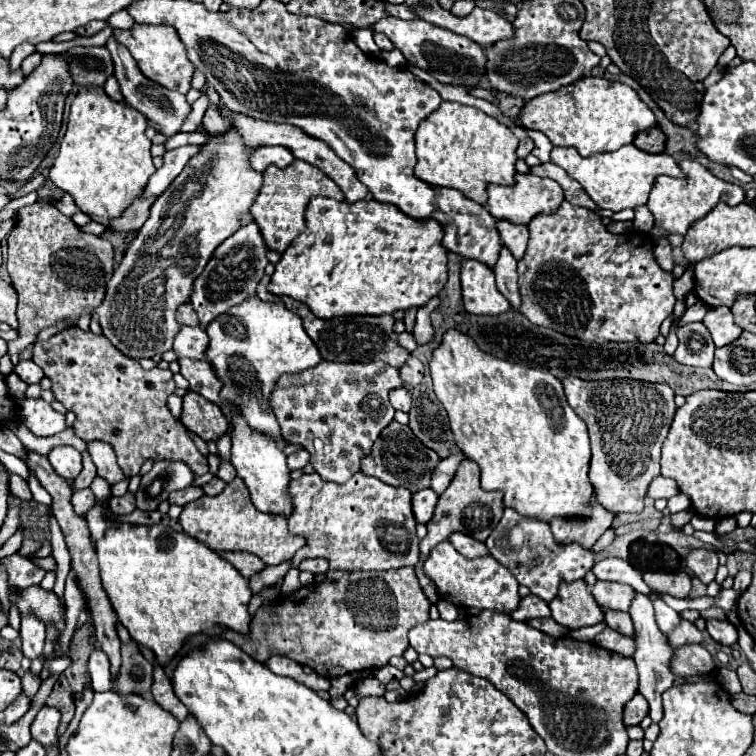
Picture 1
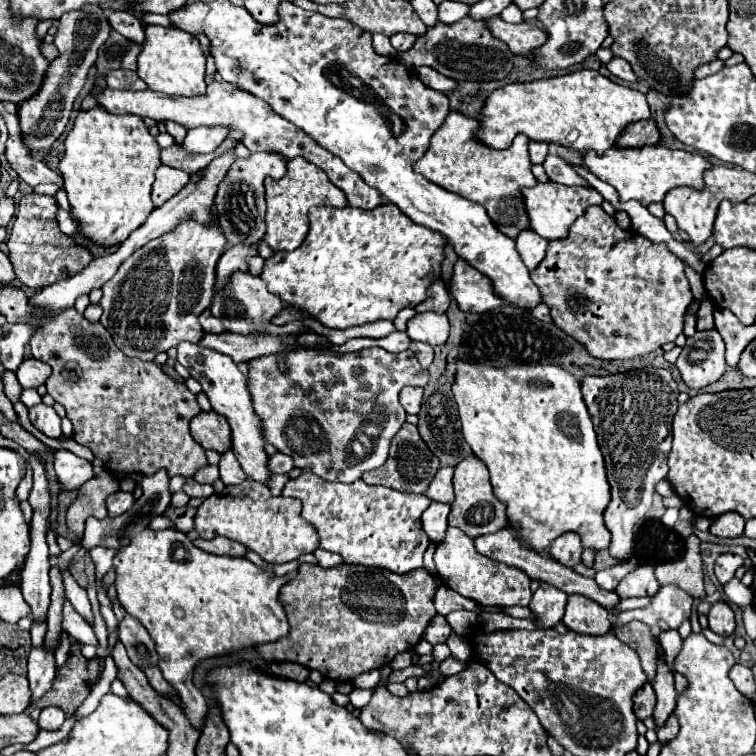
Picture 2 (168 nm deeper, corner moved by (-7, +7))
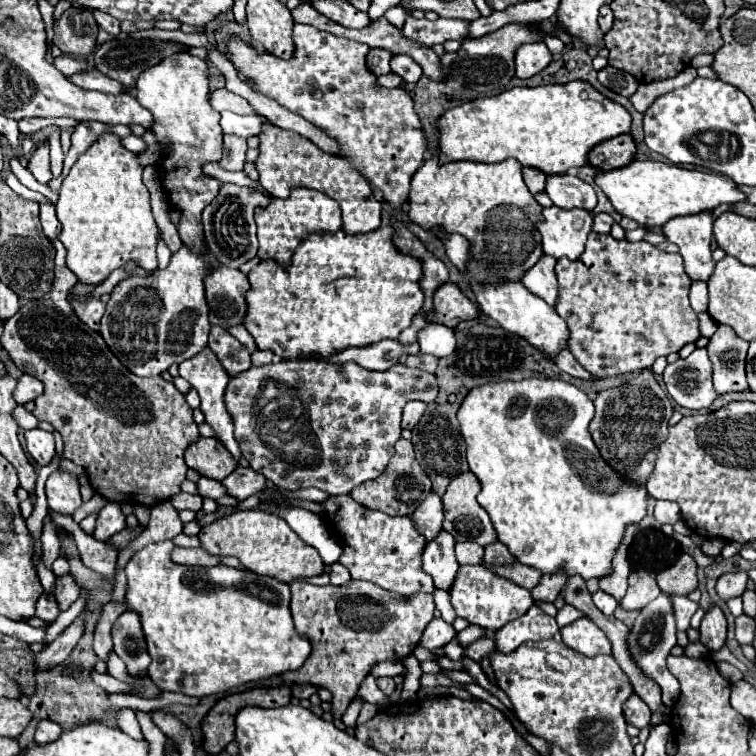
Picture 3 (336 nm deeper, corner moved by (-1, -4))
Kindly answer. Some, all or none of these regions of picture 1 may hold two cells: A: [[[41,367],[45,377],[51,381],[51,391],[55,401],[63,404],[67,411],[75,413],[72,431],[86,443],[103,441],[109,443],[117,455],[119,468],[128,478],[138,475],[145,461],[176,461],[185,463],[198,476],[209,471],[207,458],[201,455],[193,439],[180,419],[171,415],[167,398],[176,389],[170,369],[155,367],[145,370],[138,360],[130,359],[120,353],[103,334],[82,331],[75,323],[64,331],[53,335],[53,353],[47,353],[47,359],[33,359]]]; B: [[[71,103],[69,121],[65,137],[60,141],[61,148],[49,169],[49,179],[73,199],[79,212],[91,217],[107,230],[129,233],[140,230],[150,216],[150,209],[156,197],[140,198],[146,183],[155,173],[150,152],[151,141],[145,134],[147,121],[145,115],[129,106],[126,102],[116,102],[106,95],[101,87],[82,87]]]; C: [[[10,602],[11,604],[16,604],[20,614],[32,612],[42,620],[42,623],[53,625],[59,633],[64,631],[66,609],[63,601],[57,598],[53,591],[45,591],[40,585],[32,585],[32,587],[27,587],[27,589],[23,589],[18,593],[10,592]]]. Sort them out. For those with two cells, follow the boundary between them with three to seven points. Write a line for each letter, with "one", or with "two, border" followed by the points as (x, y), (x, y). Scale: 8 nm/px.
A: one
B: two, border (139, 197), (111, 222), (113, 229)
C: one

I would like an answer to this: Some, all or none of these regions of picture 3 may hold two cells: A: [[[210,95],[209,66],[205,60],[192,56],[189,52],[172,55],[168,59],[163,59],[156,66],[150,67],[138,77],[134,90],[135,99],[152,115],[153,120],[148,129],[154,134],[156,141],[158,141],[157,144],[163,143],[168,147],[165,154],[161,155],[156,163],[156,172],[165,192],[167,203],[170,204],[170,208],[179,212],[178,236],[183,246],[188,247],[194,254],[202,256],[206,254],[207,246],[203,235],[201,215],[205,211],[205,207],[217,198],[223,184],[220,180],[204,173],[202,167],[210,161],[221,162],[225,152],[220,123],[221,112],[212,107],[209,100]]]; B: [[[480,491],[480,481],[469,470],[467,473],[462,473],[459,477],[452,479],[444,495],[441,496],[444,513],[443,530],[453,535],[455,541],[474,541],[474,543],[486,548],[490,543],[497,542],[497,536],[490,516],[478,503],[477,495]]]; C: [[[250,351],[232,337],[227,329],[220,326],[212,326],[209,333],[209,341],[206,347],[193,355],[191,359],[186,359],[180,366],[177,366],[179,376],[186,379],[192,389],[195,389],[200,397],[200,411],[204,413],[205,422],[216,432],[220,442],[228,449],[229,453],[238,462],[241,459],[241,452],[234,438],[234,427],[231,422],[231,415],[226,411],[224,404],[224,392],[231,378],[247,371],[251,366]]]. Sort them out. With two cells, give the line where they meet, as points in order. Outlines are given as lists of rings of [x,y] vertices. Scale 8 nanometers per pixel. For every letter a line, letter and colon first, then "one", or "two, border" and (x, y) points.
A: one
B: one
C: two, border (207, 346), (214, 353), (230, 378)

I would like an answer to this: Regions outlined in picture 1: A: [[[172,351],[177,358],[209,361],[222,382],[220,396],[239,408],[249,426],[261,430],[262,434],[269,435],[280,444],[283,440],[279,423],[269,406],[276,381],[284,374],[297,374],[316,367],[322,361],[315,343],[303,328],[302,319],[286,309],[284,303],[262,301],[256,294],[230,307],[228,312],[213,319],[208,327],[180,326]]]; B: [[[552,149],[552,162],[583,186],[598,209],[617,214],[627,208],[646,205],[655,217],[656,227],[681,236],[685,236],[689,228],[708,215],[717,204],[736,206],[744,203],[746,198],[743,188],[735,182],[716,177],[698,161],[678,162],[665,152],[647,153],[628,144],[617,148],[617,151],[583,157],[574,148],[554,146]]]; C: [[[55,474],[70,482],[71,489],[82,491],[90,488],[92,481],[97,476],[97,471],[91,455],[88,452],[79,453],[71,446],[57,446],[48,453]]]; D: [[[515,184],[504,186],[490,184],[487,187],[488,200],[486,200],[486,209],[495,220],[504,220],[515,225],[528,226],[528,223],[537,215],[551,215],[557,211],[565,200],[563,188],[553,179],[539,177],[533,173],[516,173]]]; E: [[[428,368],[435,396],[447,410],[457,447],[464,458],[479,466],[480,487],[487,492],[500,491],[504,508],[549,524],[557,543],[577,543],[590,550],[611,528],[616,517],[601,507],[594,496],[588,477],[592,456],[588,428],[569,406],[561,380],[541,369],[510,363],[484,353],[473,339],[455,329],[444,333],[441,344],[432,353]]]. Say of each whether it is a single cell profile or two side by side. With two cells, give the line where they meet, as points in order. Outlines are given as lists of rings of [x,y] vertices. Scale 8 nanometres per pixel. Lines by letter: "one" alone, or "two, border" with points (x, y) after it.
A: two, border (204, 328), (209, 340), (205, 351), (206, 358)
B: two, border (679, 162), (678, 164), (685, 175), (683, 177), (660, 175), (649, 191), (646, 205)
C: two, border (82, 454), (82, 469), (72, 482)
D: one
E: two, border (594, 496), (590, 500), (591, 510), (587, 518), (555, 517), (550, 521), (550, 524)

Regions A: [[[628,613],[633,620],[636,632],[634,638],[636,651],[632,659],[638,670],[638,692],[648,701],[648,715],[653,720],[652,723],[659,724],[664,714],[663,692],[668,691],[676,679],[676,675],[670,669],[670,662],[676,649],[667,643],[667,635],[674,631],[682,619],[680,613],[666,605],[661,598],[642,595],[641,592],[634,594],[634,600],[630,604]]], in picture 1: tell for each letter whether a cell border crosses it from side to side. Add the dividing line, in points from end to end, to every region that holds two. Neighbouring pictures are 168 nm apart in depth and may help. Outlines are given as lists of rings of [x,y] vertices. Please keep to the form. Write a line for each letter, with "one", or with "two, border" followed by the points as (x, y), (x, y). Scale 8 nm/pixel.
A: two, border (653, 597), (651, 600), (653, 616), (656, 625), (666, 636)

